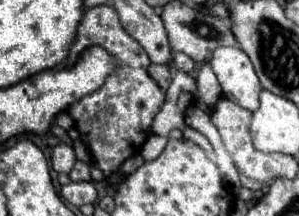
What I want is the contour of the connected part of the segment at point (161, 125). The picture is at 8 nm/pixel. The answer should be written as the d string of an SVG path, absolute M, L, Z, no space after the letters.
M172 71L170 87L166 89L166 99L152 121L152 133L168 137L172 129L180 129L185 139L194 141L204 150L211 148L208 139L200 132L184 123L184 111L194 101L196 81L182 71Z

